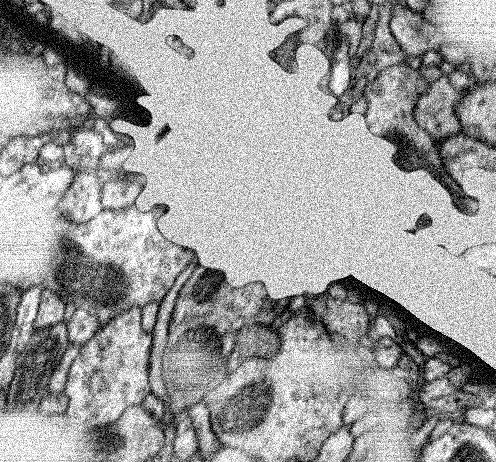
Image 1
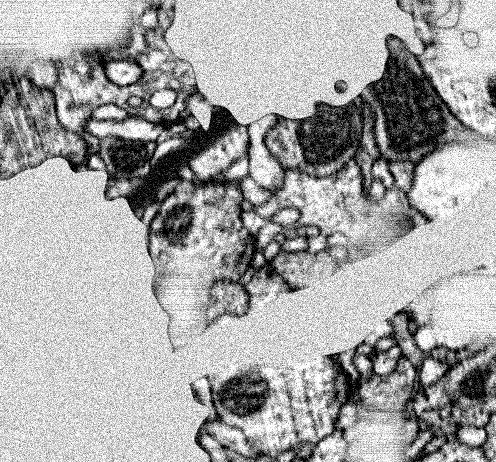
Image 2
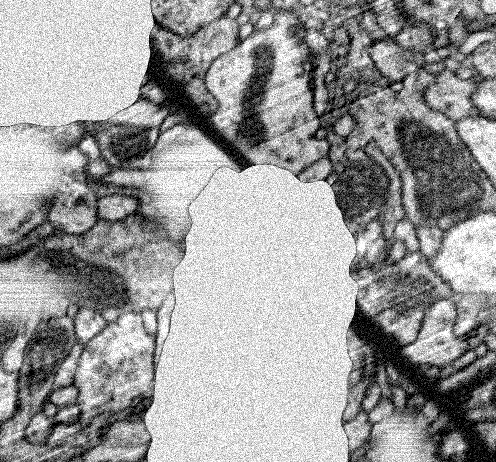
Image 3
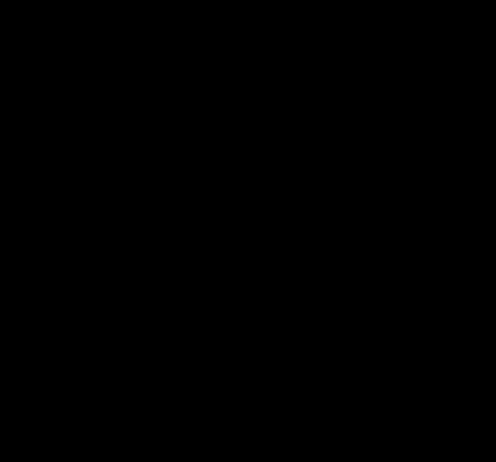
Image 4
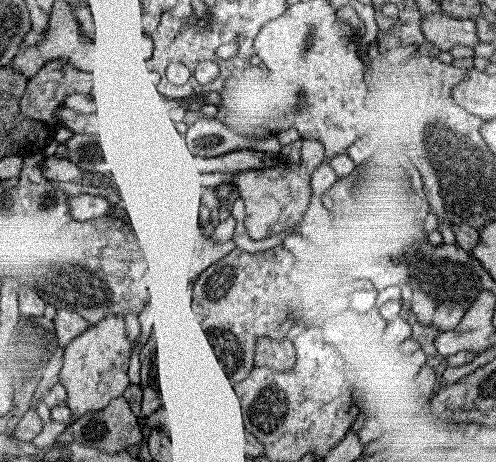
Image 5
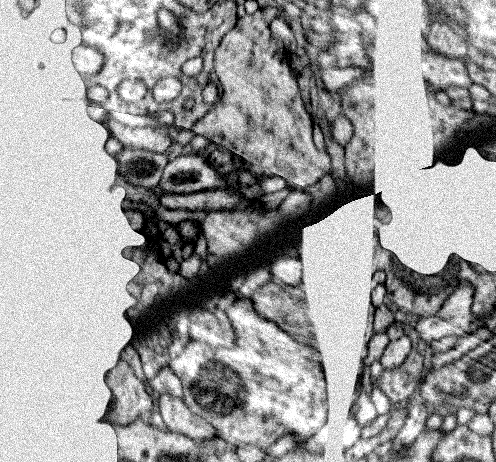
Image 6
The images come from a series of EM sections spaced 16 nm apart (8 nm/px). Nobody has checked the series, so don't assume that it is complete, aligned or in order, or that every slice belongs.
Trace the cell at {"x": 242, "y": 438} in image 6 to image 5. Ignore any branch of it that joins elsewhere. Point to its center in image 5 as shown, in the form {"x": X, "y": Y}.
{"x": 312, "y": 410}

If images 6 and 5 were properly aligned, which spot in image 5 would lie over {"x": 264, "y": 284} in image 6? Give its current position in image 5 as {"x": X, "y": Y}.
{"x": 339, "y": 312}

